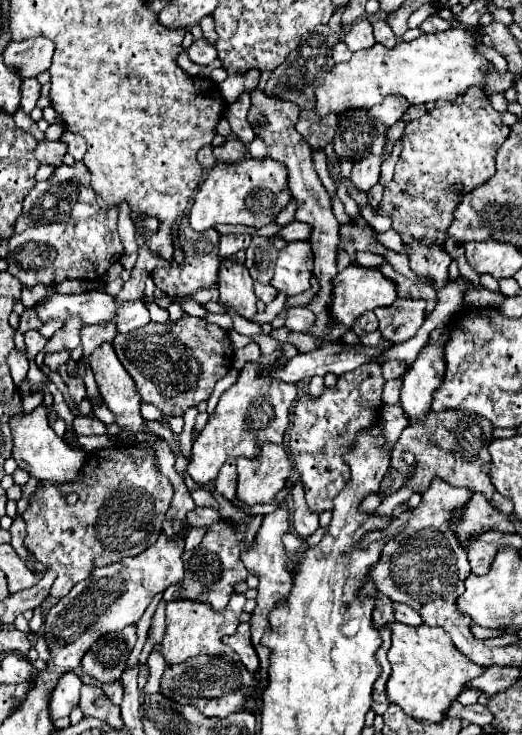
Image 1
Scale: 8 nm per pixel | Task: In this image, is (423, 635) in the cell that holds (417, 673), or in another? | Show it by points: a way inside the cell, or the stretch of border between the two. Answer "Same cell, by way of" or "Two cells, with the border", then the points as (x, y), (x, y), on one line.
Same cell, by way of (421, 651)

